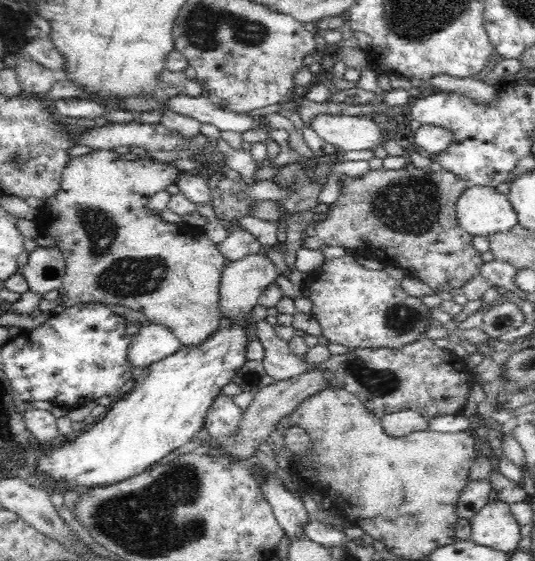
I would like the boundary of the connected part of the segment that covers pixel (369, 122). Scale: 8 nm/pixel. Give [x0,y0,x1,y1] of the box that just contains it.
[311,114,385,151]

